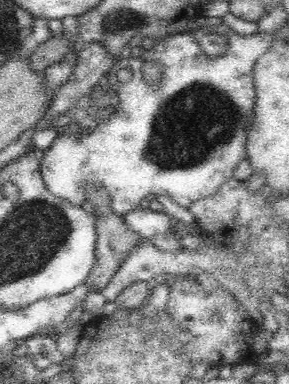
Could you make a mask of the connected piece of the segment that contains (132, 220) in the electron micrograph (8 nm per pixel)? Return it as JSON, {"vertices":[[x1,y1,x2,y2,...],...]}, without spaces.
{"vertices":[[138,208,125,214,124,221,141,238,151,239,155,234,171,230,173,219,164,212]]}

